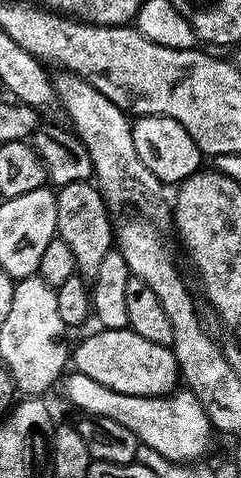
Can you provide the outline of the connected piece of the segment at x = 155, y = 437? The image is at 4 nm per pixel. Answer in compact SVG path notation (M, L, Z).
M76 371L64 378L64 385L70 403L78 405L82 414L106 417L115 419L115 423L123 423L123 427L128 427L136 435L140 444L151 447L167 460L200 462L200 457L209 449L209 440L215 437L214 427L199 399L188 391L174 391L163 397L123 395L123 391L111 391L111 387L103 387L103 383L95 383L95 379L87 379L87 375Z

